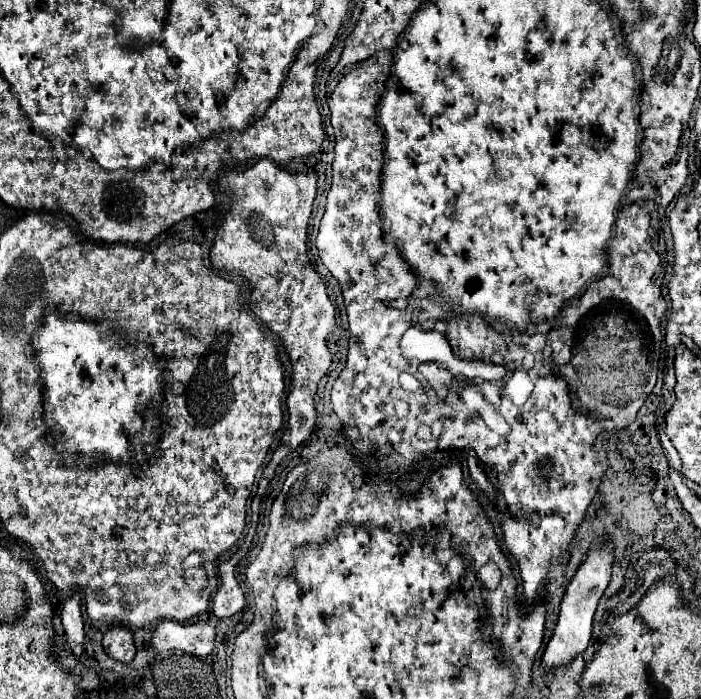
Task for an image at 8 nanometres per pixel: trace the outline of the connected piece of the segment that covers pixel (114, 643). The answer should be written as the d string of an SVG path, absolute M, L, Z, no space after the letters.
M110 628L104 634L102 646L104 646L104 652L118 662L130 664L134 660L134 654L136 654L134 638L132 638L130 630L126 630L126 628Z

